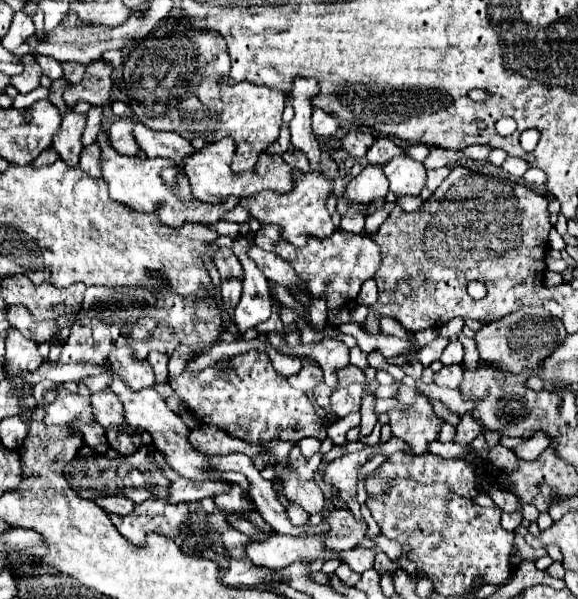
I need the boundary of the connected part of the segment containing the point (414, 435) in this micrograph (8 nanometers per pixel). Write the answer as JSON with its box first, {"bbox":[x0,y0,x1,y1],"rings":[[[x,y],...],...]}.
{"bbox":[389,385,443,455],"rings":[[[401,385],[395,399],[399,403],[405,403],[405,407],[389,411],[391,433],[409,445],[405,453],[409,455],[427,453],[427,445],[431,441],[437,441],[443,419],[439,419],[433,413],[429,401],[415,387]]]}

